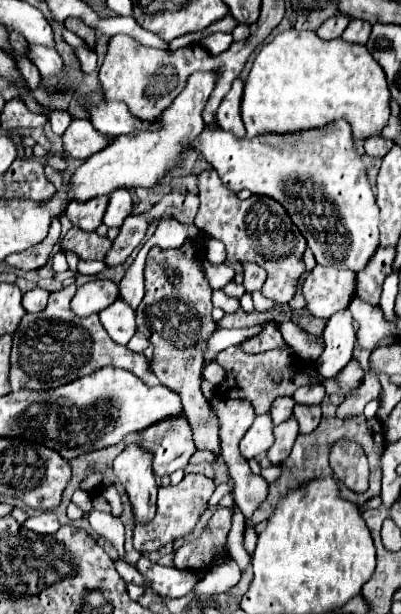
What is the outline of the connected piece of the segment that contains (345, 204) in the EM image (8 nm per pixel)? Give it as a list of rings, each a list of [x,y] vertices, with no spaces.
[[[343,119],[313,131],[259,135],[255,139],[237,139],[223,129],[205,129],[193,147],[235,193],[249,189],[255,195],[277,199],[307,239],[319,265],[359,273],[379,249],[377,201],[359,159],[361,151],[355,147],[351,127]]]

